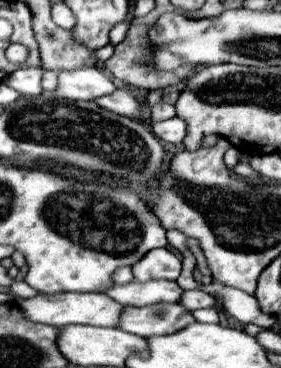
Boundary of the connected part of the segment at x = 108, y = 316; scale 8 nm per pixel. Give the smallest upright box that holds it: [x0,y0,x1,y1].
[19,292,125,328]

